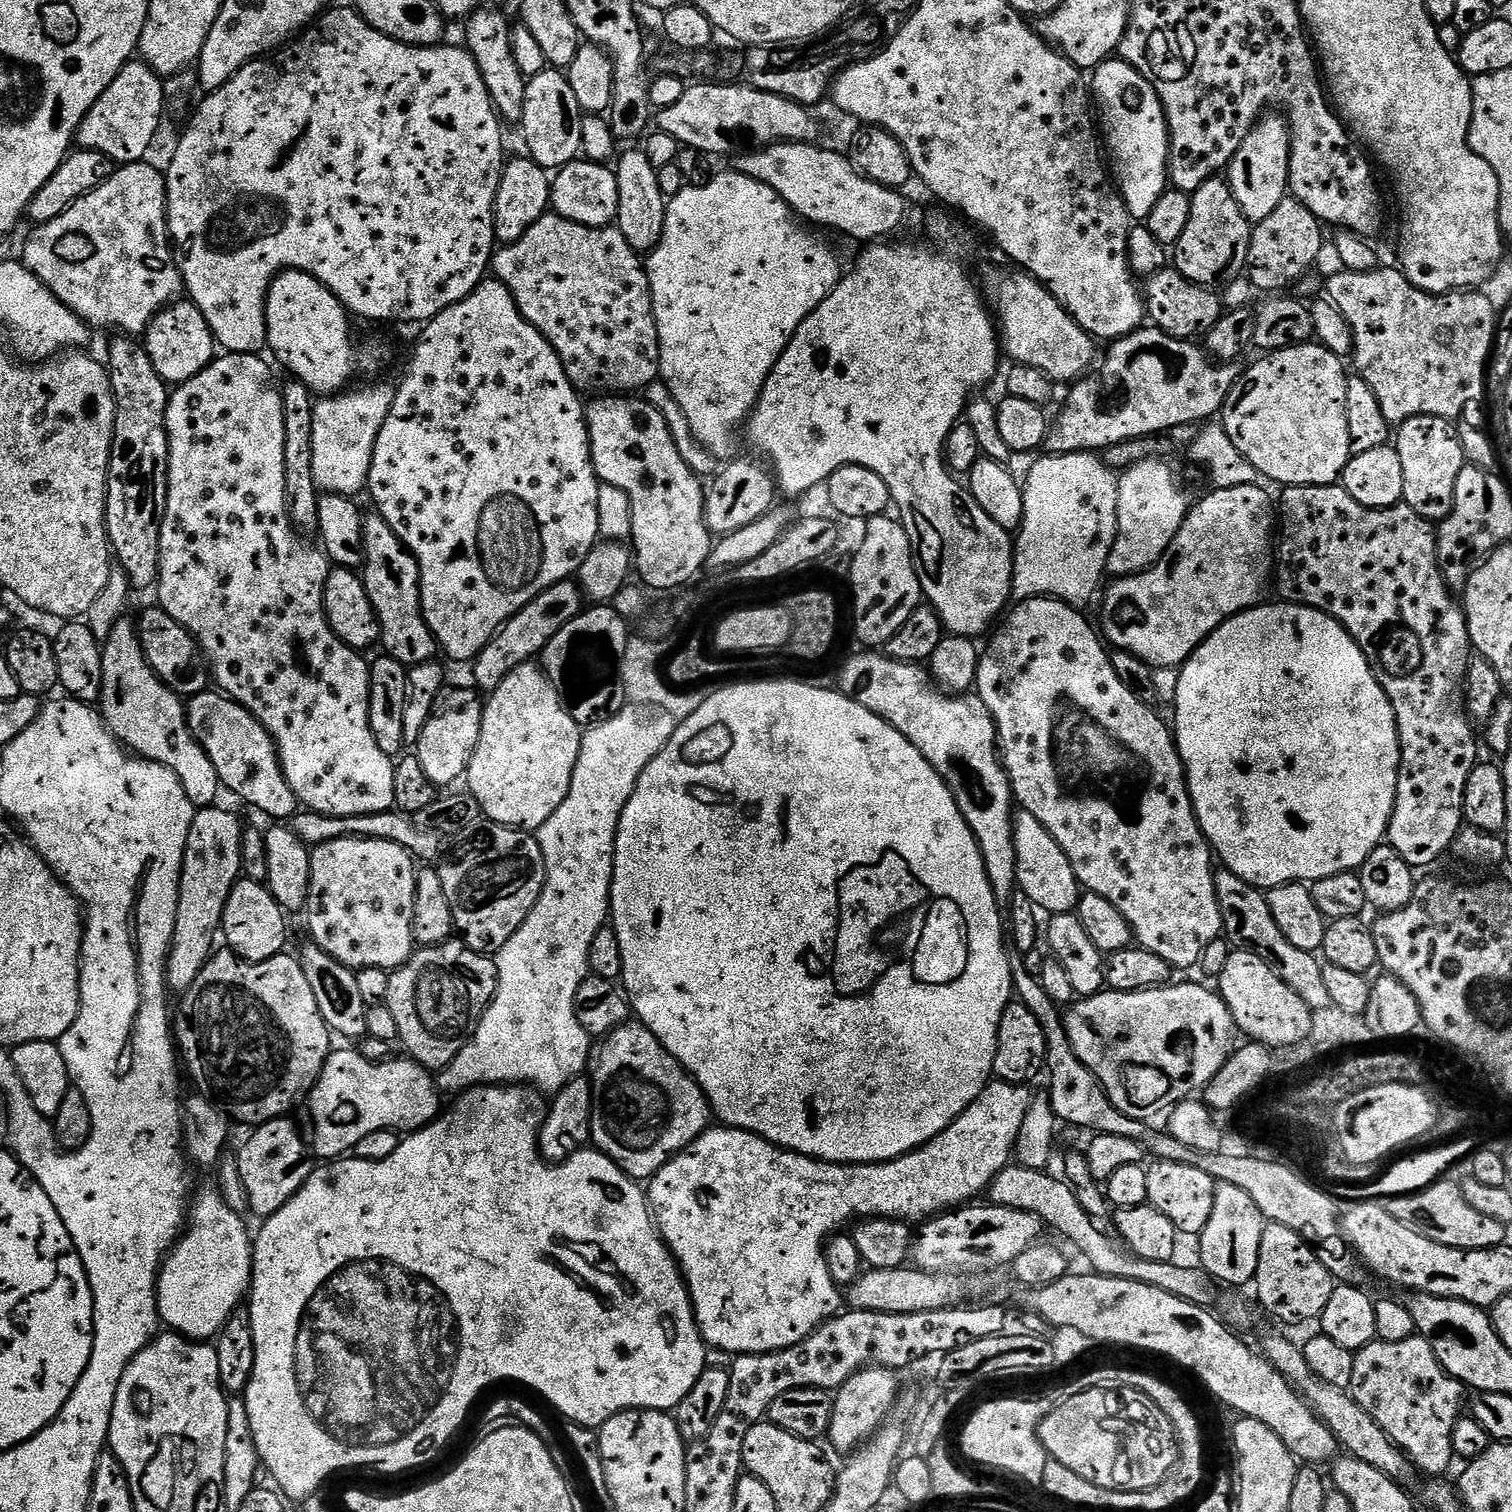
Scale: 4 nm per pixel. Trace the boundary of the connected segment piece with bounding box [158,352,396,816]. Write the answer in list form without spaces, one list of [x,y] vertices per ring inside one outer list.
[[[230,352],[220,354],[197,376],[179,385],[169,395],[166,410],[166,430],[168,431],[168,509],[162,522],[160,539],[160,588],[159,607],[170,618],[174,618],[186,631],[191,632],[201,653],[210,665],[211,675],[218,683],[219,691],[237,700],[247,708],[262,726],[272,735],[276,751],[280,753],[280,765],[284,767],[286,782],[294,790],[297,801],[309,812],[320,812],[324,816],[361,816],[389,811],[395,805],[394,774],[396,764],[393,757],[382,754],[374,734],[370,730],[370,664],[363,660],[361,653],[349,644],[344,644],[328,625],[324,612],[324,583],[330,571],[330,561],[315,543],[307,544],[305,537],[292,527],[288,516],[288,495],[286,494],[286,470],[284,469],[284,447],[286,446],[286,426],[282,414],[281,389],[272,381],[265,357],[250,352]]]

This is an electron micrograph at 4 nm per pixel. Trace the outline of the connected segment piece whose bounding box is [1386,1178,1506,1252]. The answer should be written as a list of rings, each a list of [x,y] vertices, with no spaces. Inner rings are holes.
[[[1441,1178],[1429,1188],[1421,1192],[1407,1192],[1405,1196],[1389,1196],[1386,1200],[1388,1213],[1402,1226],[1414,1230],[1414,1234],[1422,1234],[1422,1238],[1430,1238],[1430,1242],[1438,1242],[1442,1246],[1470,1250],[1496,1248],[1505,1243],[1506,1225],[1494,1222],[1494,1218],[1486,1218],[1486,1214],[1478,1214],[1478,1210],[1470,1207],[1470,1202],[1462,1198],[1462,1190],[1454,1179]]]

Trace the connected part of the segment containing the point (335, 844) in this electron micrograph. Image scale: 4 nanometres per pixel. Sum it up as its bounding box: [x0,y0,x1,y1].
[308,838,417,970]

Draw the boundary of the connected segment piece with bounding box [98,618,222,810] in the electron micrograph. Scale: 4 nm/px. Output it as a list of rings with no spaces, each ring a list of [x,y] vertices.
[[[131,619],[119,620],[110,630],[110,638],[103,641],[100,661],[100,699],[98,711],[108,725],[108,731],[135,755],[164,764],[184,783],[186,794],[196,809],[212,808],[222,793],[218,770],[202,750],[188,728],[186,704],[175,690],[165,684],[150,666],[142,650],[140,633]]]

